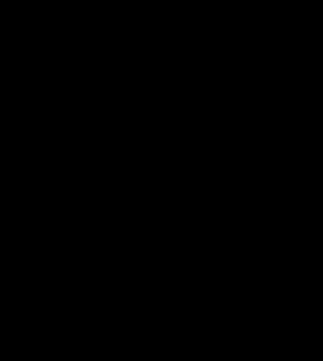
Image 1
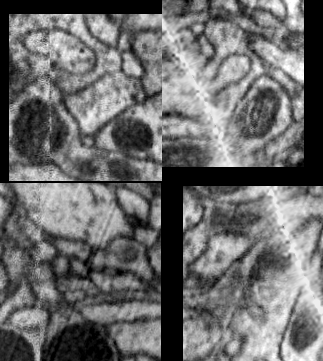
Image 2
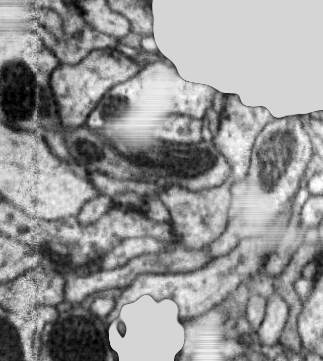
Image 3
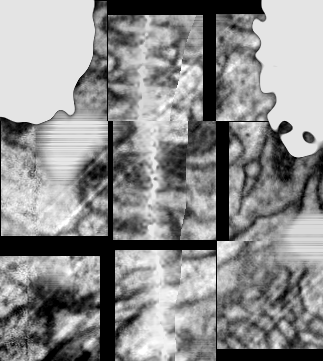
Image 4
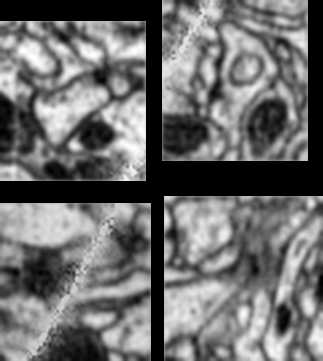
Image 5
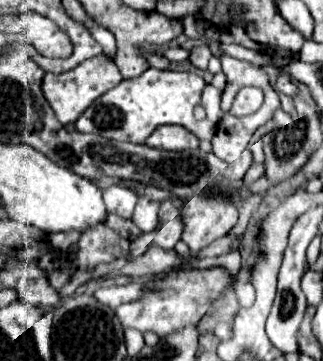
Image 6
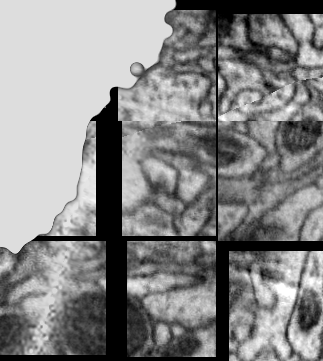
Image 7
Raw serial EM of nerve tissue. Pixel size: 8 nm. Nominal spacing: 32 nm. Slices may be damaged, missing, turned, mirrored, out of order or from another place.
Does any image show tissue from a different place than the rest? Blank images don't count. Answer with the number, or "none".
none

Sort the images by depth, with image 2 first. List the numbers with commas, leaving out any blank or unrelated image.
2, 7, 6, 5, 3, 4

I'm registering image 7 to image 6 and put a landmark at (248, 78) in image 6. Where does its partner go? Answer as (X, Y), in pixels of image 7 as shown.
(246, 82)

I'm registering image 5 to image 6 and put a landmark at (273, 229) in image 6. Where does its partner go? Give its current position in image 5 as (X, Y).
(269, 245)

